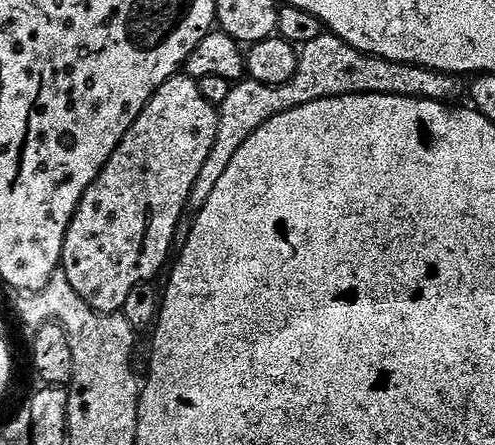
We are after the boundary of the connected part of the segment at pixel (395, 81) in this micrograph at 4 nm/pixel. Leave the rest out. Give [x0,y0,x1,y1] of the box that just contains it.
[293,32,467,104]

